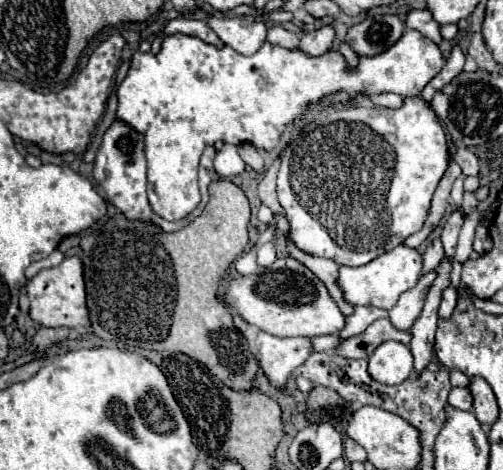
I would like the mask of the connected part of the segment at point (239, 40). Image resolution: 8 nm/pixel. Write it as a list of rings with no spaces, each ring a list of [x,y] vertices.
[[[209,18],[209,28],[223,40],[223,44],[231,46],[235,52],[251,56],[255,54],[267,40],[267,26],[261,20],[253,18]]]

